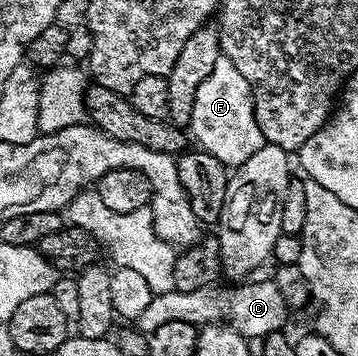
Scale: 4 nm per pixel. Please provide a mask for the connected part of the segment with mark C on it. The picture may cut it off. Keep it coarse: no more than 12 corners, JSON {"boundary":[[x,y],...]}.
{"boundary":[[275,280],[154,295],[136,318],[148,334],[167,322],[231,322],[246,338],[286,327]]}

